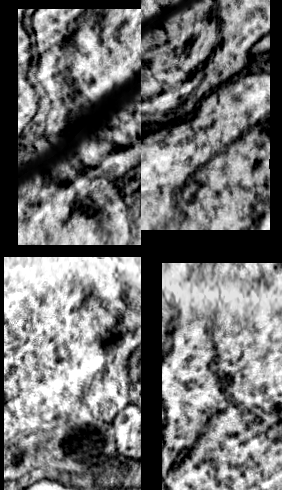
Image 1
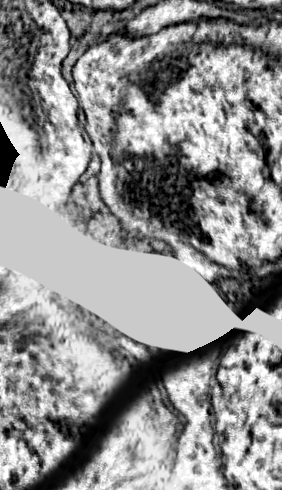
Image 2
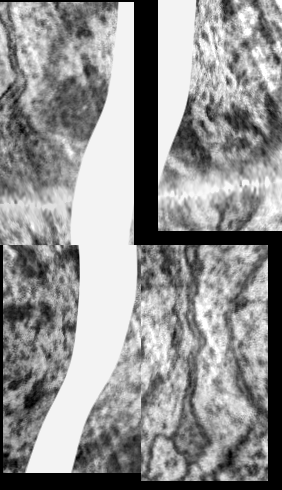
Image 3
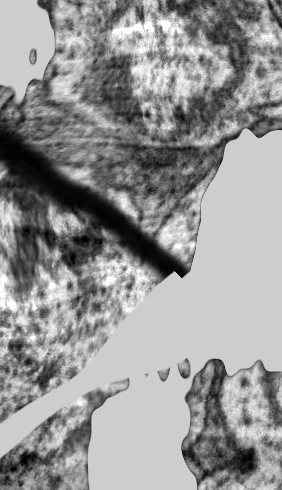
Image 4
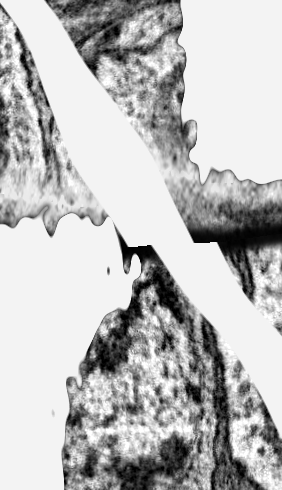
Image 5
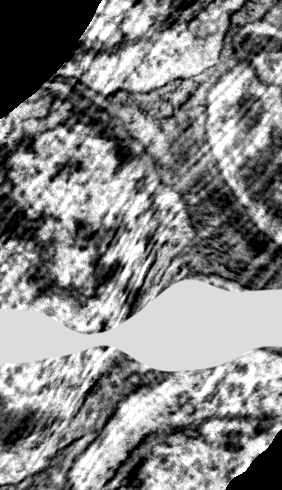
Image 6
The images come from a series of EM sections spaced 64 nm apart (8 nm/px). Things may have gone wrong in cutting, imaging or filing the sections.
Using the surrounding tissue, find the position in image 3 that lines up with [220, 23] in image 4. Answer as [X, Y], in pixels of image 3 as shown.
[256, 30]

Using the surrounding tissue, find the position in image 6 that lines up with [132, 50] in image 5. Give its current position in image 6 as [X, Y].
[280, 68]

